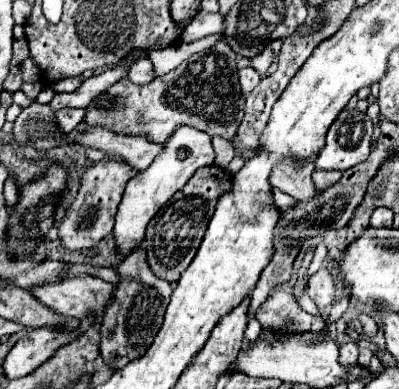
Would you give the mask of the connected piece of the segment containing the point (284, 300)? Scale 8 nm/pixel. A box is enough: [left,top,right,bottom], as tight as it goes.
[254,290,326,332]

